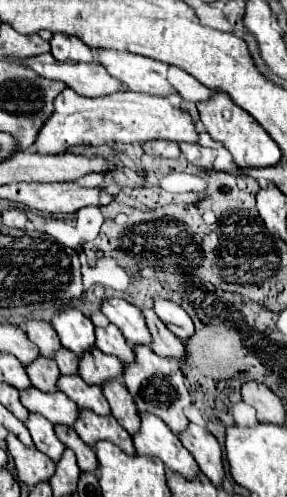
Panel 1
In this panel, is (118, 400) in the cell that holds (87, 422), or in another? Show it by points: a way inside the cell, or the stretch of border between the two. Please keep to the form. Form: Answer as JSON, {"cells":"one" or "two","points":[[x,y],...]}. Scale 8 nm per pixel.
{"cells":"two","points":[[111,414],[117,420],[117,423],[119,423],[121,427],[124,427],[127,430],[127,433],[130,433],[132,436]]}

